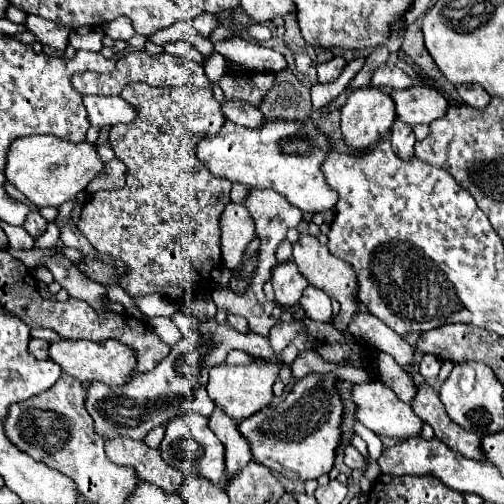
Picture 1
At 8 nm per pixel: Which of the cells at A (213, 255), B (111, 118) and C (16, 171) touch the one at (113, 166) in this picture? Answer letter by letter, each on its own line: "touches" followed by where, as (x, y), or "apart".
A: touches (117, 188)
B: apart
C: touches (96, 177)

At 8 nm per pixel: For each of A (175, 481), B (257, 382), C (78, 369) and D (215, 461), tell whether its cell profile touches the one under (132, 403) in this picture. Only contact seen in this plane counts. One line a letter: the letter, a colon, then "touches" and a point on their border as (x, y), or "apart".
A: touches (124, 436)
B: touches (207, 382)
C: touches (110, 383)
D: touches (173, 418)

